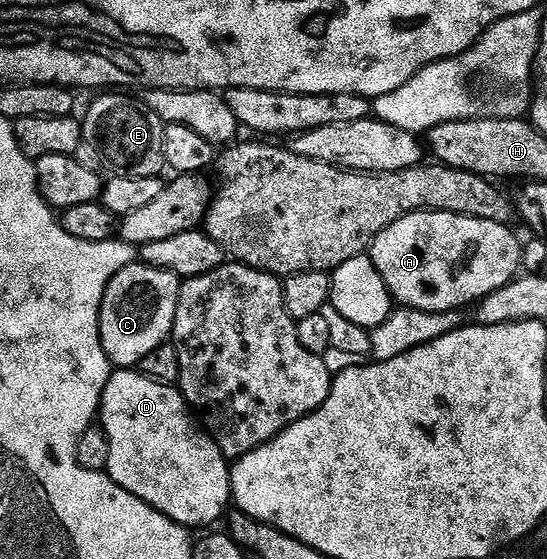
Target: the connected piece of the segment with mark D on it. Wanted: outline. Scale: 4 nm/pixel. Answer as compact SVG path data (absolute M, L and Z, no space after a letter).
M120 368L112 372L111 378L107 380L97 417L109 439L109 463L105 472L113 479L113 483L137 495L137 499L191 531L195 531L198 525L213 524L223 512L228 512L233 501L231 465L219 450L214 437L201 428L176 386L162 385L138 371Z

